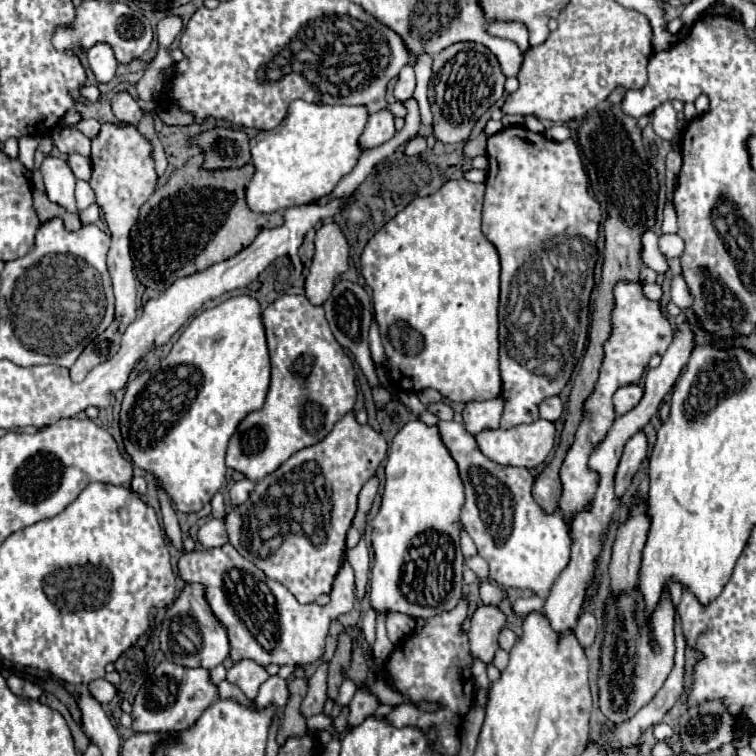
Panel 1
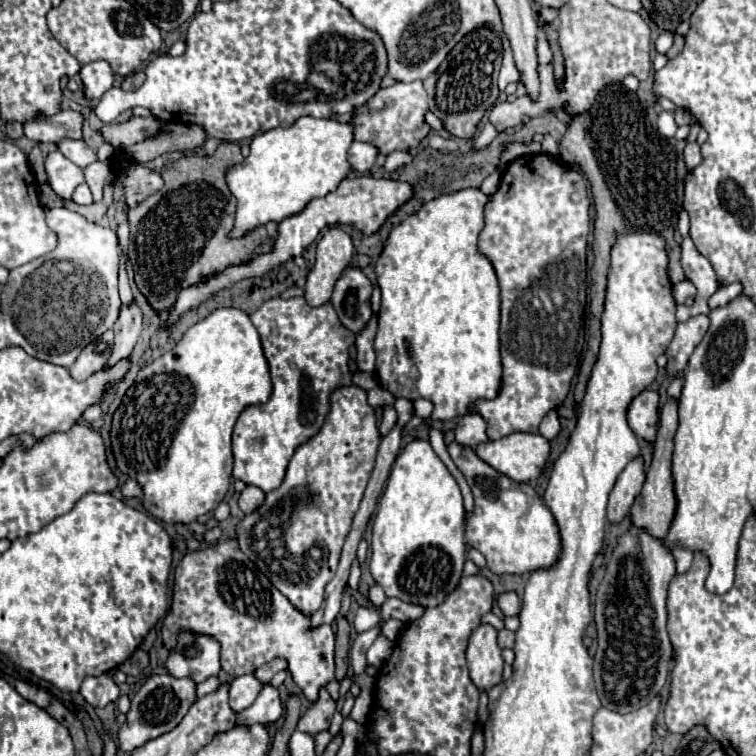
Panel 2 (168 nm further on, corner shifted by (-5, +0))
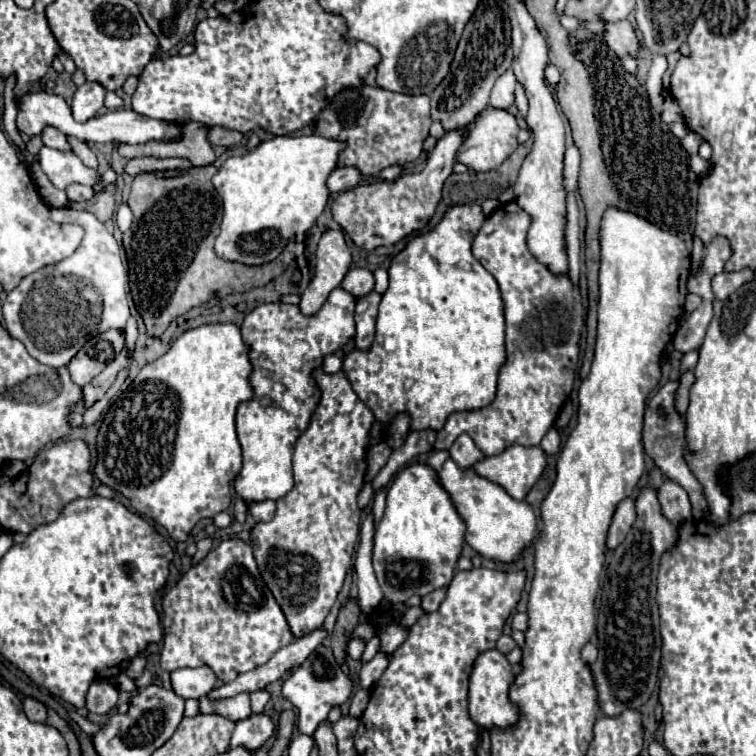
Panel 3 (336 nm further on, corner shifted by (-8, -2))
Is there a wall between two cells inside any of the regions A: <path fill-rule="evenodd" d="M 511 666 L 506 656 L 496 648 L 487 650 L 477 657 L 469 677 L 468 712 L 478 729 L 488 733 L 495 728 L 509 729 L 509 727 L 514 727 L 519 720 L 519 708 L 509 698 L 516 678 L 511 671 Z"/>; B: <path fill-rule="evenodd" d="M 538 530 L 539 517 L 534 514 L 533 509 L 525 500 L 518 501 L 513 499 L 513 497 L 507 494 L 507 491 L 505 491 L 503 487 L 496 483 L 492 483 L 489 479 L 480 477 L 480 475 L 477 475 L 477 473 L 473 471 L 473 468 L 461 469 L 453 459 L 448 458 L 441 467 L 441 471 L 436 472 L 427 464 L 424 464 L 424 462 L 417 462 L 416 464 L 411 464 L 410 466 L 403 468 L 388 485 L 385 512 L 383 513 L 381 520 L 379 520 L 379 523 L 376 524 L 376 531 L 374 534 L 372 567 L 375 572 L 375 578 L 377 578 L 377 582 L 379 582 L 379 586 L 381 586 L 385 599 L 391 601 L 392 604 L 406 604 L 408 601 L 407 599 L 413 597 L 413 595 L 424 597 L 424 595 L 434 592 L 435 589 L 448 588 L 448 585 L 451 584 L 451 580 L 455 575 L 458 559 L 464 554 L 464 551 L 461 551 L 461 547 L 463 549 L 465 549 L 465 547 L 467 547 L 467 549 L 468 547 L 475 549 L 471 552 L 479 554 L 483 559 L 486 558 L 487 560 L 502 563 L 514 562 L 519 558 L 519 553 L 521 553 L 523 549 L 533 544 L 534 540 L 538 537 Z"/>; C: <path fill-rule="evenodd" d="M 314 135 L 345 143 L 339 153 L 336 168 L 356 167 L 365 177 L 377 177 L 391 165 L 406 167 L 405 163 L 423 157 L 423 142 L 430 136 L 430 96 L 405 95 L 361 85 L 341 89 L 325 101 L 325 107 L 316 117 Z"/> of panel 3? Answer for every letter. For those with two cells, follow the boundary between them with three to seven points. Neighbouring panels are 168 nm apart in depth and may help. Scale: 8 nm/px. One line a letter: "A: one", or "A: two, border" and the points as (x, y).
A: one
B: two, border (438, 472), (439, 484), (448, 494), (465, 525), (465, 546)
C: one

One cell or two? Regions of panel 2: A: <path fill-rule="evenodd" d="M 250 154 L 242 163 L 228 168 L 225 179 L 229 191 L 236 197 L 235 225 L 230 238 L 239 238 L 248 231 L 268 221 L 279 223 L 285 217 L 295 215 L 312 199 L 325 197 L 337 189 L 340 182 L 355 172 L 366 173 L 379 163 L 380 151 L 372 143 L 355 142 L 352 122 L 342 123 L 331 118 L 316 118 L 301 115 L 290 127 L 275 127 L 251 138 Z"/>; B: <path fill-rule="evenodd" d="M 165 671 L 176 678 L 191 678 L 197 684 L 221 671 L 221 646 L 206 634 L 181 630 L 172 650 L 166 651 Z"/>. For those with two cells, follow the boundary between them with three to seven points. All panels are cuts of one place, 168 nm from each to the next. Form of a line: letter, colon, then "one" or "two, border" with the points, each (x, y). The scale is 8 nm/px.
A: two, border (354, 142), (347, 150), (348, 164), (354, 172)
B: one

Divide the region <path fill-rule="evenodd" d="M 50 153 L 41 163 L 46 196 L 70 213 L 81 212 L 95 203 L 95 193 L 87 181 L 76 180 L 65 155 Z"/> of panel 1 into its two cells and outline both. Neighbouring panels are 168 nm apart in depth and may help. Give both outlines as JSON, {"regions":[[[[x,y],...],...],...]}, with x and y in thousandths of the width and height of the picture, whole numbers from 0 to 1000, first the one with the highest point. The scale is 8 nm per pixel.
{"regions":[[[[70,202],[62,204],[53,220],[61,259],[93,282],[99,282],[102,280],[98,255],[101,234],[89,217],[86,205],[73,205],[75,208],[70,208]]],[[[101,238],[98,255],[102,280],[111,279],[118,271],[127,267],[126,255],[122,251],[120,243],[115,239]]]]}

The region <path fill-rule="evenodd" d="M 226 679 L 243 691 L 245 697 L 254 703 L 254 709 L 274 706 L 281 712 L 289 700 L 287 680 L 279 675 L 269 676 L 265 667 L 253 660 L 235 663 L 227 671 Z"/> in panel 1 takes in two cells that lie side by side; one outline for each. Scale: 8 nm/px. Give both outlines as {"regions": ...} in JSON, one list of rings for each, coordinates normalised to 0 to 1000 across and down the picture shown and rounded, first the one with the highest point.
{"regions":[[[[331,872],[311,877],[299,892],[300,901],[316,909],[331,927],[337,925],[343,909],[354,897],[356,893],[351,882],[343,881],[341,877]]],[[[369,893],[356,894],[353,901],[345,905],[340,921],[333,927],[335,937],[362,934],[372,942],[382,926],[381,902]]]]}

